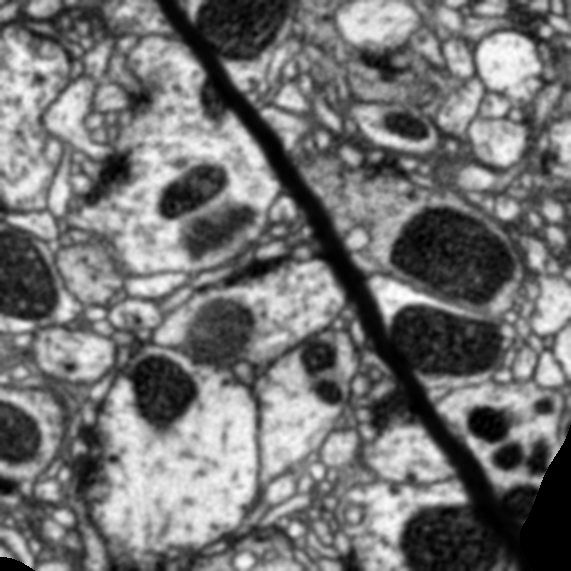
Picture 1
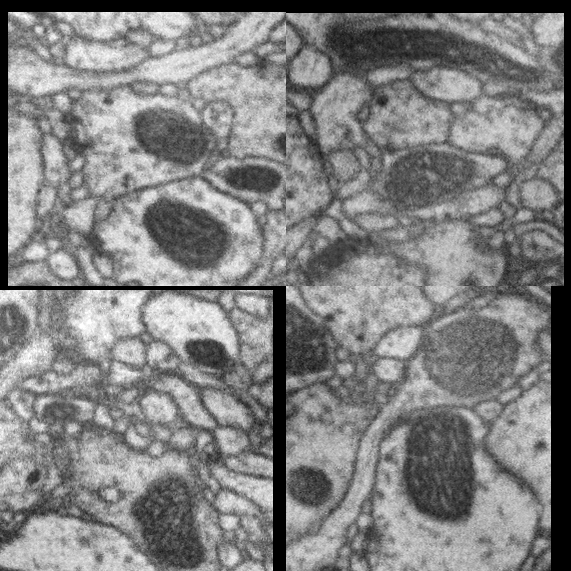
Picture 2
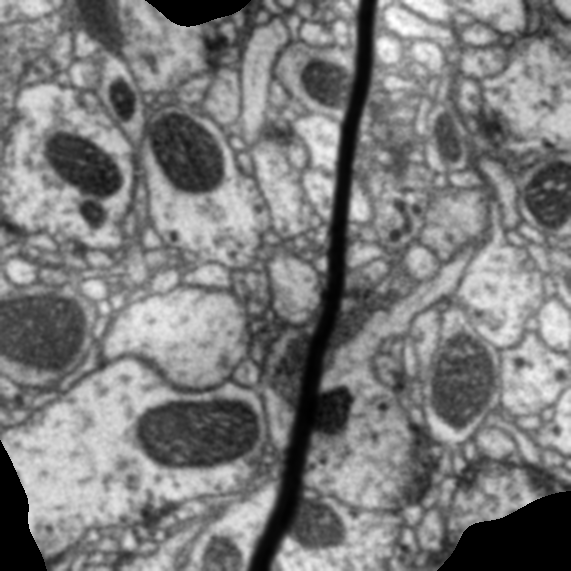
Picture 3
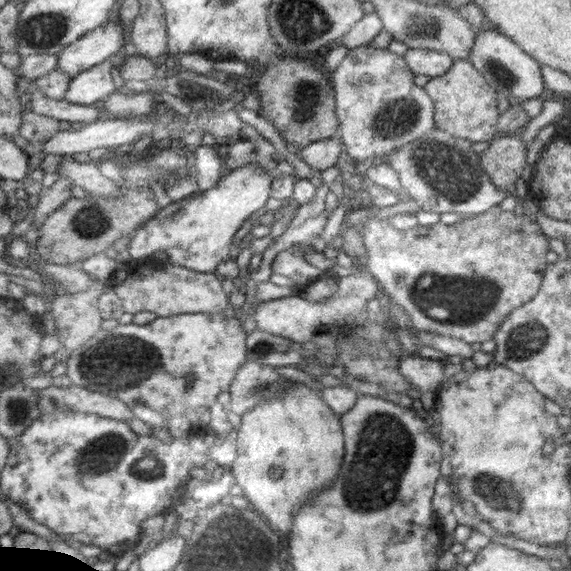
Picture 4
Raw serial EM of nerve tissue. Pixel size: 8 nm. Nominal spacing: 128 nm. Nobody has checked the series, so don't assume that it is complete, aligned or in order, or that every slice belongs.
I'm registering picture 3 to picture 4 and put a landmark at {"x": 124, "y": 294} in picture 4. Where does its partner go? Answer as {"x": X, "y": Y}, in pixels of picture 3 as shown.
{"x": 264, "y": 139}

